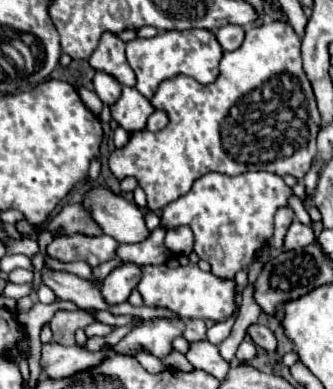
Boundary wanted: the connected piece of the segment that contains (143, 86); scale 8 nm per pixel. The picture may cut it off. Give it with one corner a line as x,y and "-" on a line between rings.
169,30
169,32
157,34
155,38
135,38
127,42
127,62
137,76
135,88
145,98
151,98
163,80
175,78
177,74
191,76
203,84
215,82
219,76
221,56
223,56
223,50
215,40
213,32
209,30
187,30
187,36
185,32

